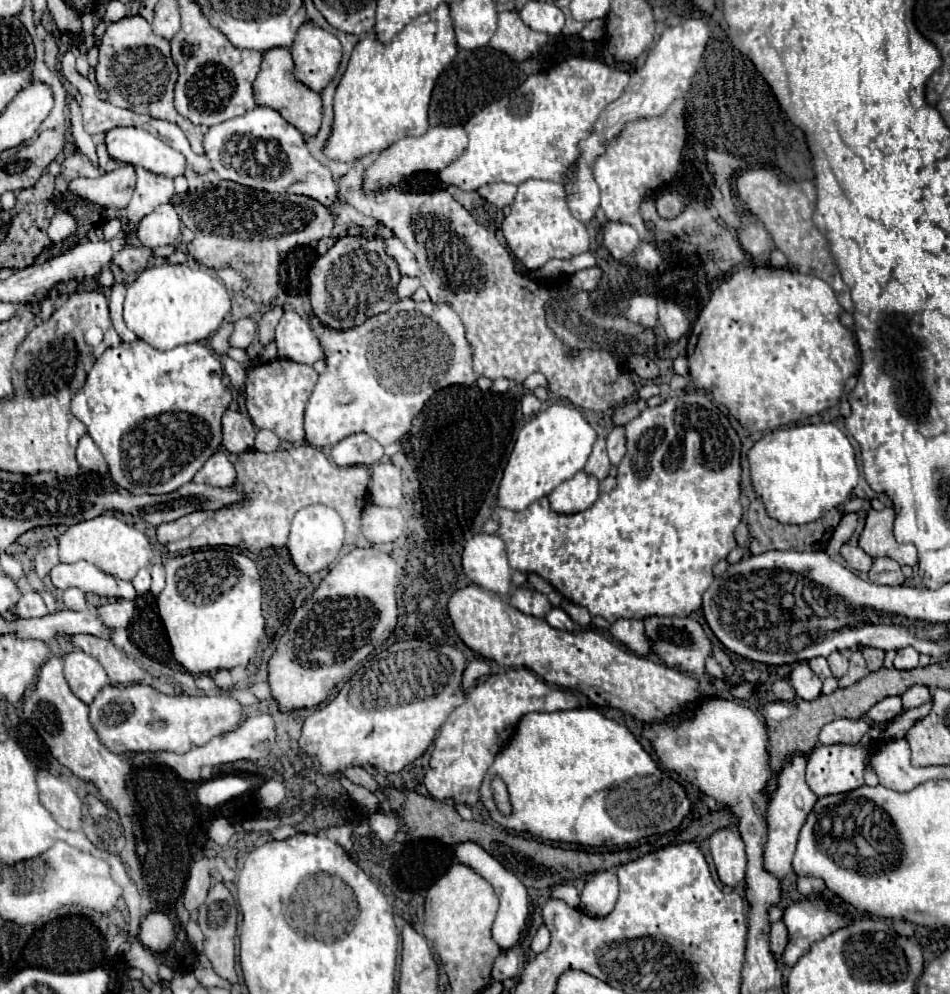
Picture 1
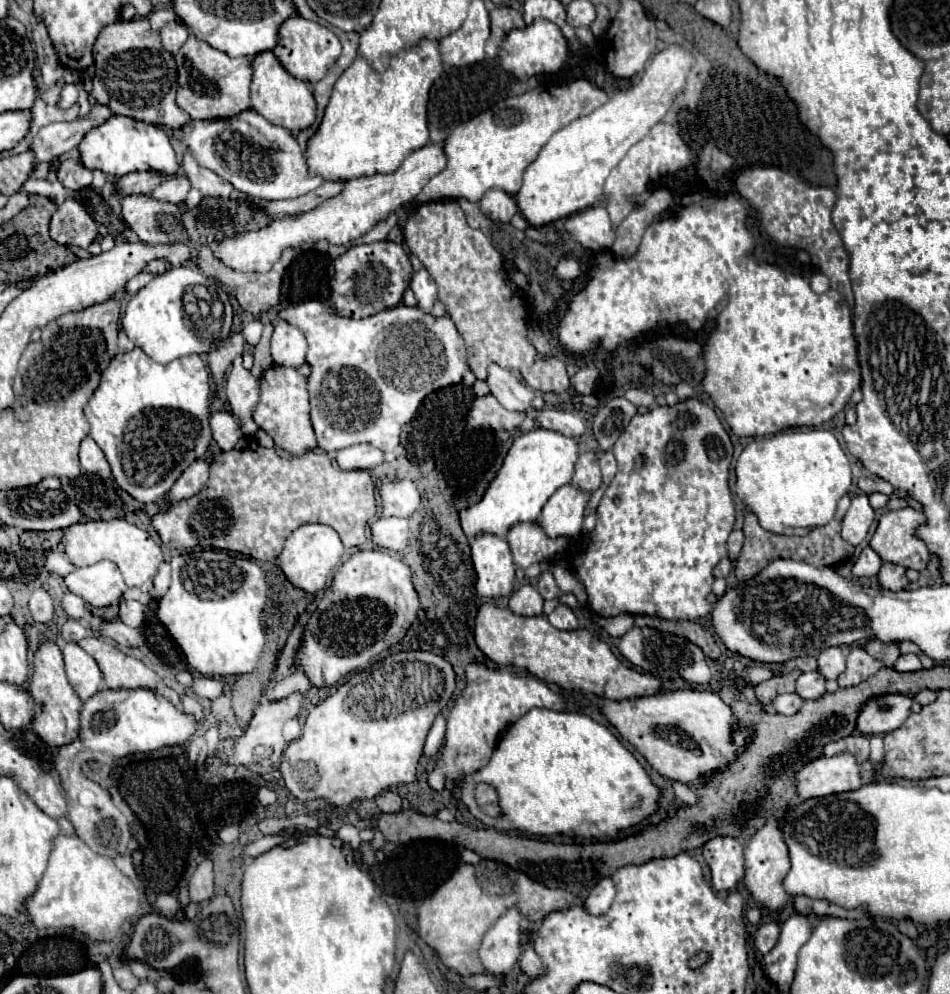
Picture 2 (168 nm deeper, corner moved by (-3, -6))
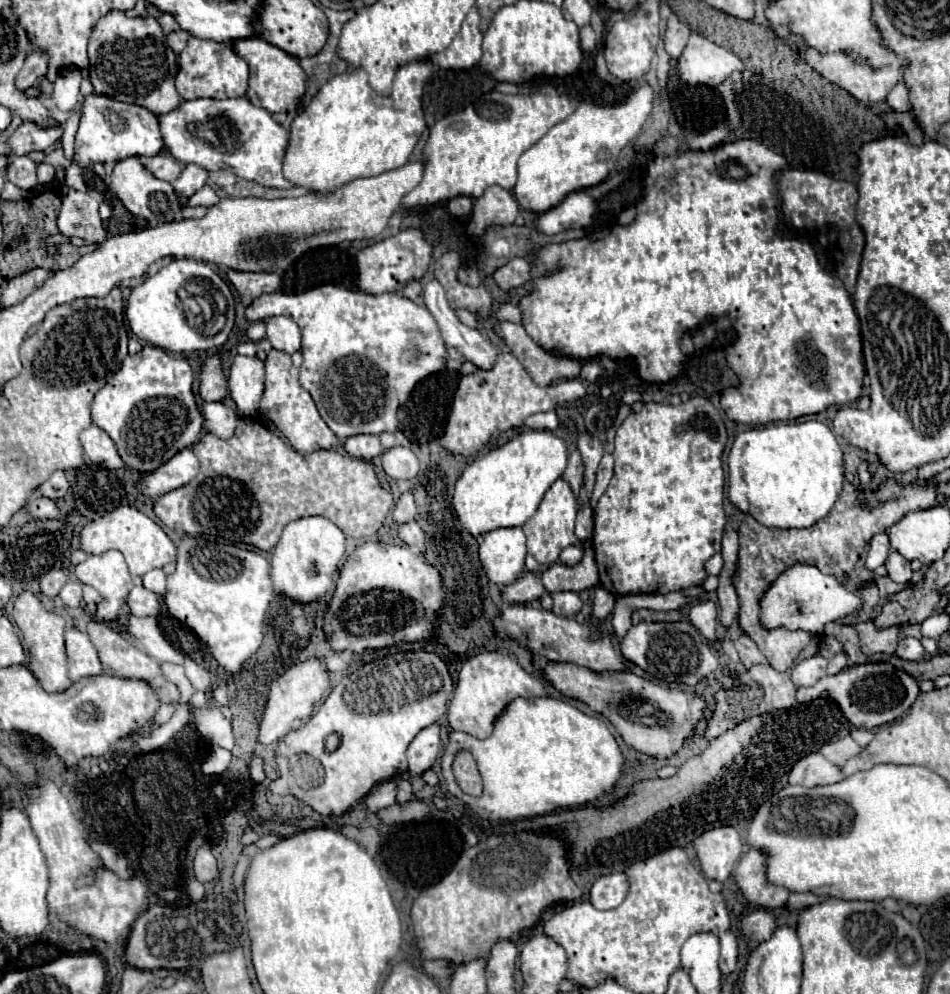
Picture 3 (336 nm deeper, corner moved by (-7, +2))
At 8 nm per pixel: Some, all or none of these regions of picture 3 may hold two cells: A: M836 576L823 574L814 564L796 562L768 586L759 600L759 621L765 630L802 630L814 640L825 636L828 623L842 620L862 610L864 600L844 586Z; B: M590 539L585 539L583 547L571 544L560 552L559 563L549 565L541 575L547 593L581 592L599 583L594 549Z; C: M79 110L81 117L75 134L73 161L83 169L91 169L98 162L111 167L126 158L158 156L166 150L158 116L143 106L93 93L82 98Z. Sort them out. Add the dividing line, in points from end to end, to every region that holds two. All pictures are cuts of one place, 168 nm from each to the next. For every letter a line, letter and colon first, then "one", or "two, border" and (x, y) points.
A: one
B: two, border (582, 547), (582, 555), (579, 561), (573, 565), (559, 563)
C: one

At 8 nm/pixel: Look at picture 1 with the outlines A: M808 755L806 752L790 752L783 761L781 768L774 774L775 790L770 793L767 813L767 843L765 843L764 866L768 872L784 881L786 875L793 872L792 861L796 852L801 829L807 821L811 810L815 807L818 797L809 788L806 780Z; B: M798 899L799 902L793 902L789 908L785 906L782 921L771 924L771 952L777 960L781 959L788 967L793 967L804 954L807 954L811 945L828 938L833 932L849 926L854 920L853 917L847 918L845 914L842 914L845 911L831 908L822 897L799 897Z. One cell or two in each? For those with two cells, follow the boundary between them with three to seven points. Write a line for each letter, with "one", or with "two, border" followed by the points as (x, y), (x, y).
A: one
B: two, border (782, 921), (788, 934), (788, 942), (781, 959)

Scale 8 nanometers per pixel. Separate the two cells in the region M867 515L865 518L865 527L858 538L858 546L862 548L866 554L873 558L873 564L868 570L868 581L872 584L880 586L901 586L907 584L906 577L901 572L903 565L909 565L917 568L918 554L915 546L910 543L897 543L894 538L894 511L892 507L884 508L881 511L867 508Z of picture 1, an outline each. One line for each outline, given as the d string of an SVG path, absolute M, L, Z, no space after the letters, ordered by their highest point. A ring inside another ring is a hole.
M892 507L881 511L867 508L865 527L858 538L858 546L871 558L892 558L900 566L909 565L917 568L918 554L910 543L897 543L894 538L894 511Z
M874 558L870 570L868 570L868 581L880 586L901 586L907 584L906 577L901 572L899 563L892 558Z

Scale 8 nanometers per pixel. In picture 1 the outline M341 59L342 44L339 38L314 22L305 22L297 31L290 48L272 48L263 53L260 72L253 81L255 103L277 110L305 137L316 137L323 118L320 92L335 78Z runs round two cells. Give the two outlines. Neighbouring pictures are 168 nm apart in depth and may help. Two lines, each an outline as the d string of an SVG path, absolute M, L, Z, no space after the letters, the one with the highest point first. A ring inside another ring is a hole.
M305 22L297 31L295 41L290 46L293 62L295 63L294 74L314 92L322 92L331 83L342 59L342 44L335 34L316 26L314 22Z
M272 48L263 53L260 72L253 81L253 93L257 106L264 106L277 110L289 124L292 124L305 135L316 137L321 129L323 106L320 93L314 92L300 82L296 75L295 63L290 48Z

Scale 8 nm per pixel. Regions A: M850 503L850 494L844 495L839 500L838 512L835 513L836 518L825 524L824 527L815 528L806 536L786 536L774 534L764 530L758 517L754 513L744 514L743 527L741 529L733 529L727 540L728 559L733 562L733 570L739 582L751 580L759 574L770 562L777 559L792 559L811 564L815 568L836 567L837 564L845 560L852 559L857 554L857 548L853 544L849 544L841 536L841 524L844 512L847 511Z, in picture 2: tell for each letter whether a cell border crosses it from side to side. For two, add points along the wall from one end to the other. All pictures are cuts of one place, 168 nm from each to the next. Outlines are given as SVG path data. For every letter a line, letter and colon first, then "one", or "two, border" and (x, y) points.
A: two, border (742, 529), (743, 544), (733, 563)

